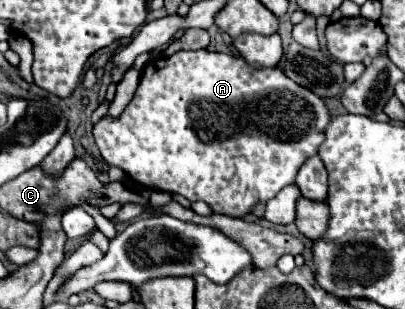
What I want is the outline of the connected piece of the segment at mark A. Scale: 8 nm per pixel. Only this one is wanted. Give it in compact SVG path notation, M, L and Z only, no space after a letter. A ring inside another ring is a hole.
M181 50L173 54L171 58L157 58L151 60L143 72L141 80L137 86L135 96L131 102L125 106L121 116L113 118L111 114L105 114L95 126L93 126L93 136L95 144L103 156L103 160L109 166L121 168L127 176L131 176L139 186L151 188L151 190L165 190L171 194L181 194L191 202L203 200L207 202L213 212L225 214L225 216L235 216L241 218L245 216L257 202L267 202L271 200L279 190L283 190L289 184L295 184L295 176L303 162L311 156L317 154L319 146L325 140L325 126L331 122L331 112L325 104L325 98L317 96L309 88L293 82L281 68L251 68L241 56L231 56L231 54L221 54L221 52L209 52L209 50Z

